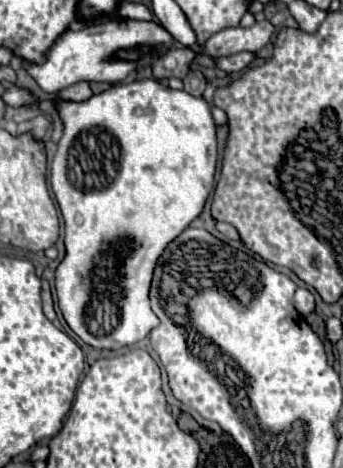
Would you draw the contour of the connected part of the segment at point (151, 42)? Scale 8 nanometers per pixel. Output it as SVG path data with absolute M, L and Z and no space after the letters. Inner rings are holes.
M108 19L98 25L88 25L80 31L64 31L46 51L44 63L22 61L22 69L40 85L44 93L58 93L80 81L118 83L136 67L152 63L174 45L172 35L154 21L136 19Z

